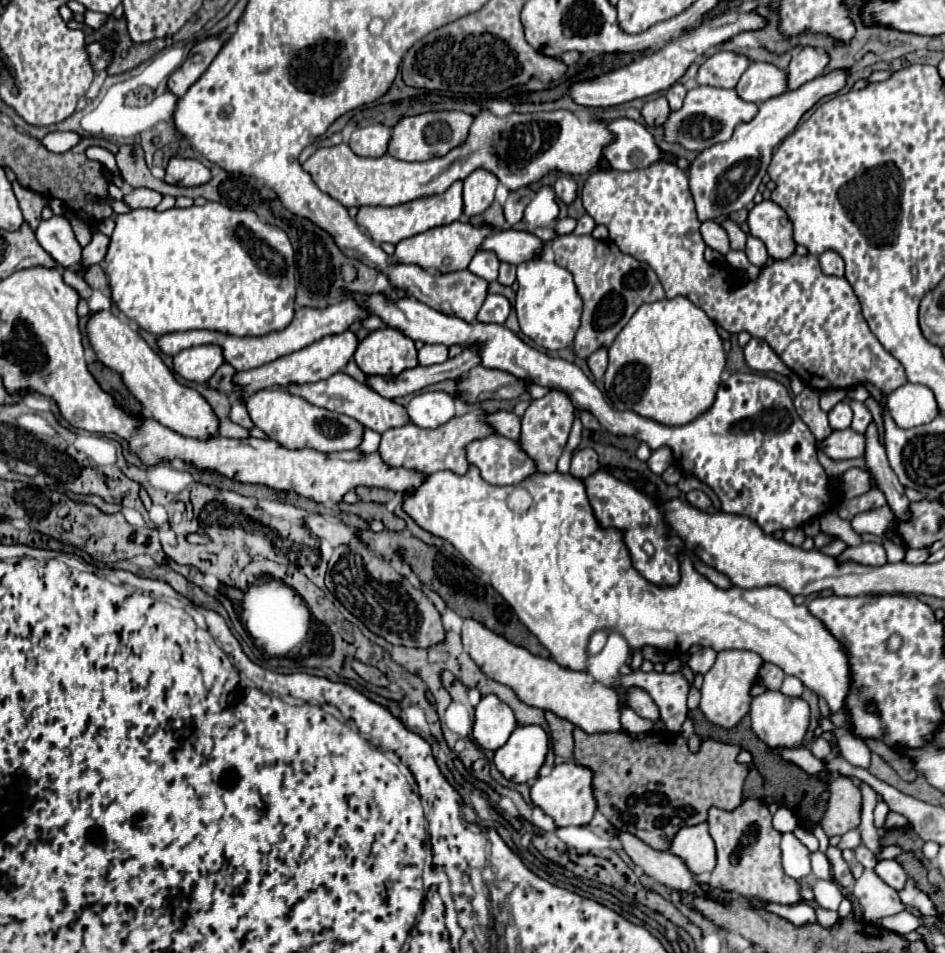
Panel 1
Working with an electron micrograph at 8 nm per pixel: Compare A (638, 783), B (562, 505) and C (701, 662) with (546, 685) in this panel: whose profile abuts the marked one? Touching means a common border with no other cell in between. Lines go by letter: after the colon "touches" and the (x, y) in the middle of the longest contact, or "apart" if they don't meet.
A: touches (596, 732)
B: touches (566, 667)
C: apart

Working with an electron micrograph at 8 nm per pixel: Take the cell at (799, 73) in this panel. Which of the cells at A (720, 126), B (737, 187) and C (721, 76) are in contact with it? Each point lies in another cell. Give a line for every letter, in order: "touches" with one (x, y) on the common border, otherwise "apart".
A: apart
B: touches (804, 83)
C: apart

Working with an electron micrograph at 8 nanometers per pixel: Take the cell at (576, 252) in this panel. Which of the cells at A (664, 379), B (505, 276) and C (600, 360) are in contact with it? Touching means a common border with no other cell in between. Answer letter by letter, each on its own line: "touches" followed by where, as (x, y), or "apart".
A: touches (630, 318)
B: apart
C: touches (596, 350)

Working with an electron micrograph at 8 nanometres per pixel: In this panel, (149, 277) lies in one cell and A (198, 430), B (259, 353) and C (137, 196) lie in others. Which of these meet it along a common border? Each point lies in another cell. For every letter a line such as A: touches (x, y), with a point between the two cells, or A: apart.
A: touches (128, 320)
B: touches (231, 333)
C: touches (143, 207)

